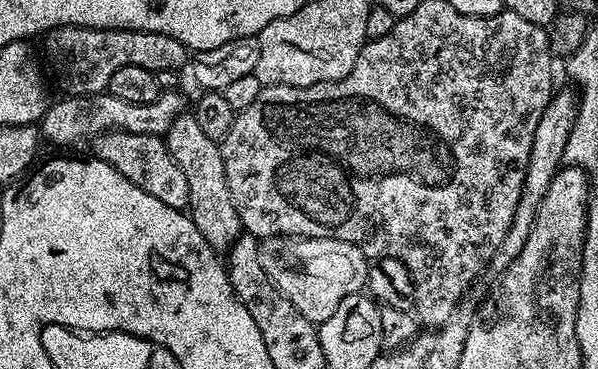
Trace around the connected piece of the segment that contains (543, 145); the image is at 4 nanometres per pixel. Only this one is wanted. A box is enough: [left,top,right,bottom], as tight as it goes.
[493,90,580,272]

